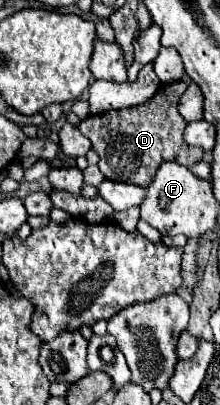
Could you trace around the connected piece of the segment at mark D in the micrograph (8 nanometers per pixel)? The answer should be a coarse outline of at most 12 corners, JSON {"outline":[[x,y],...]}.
{"outline":[[184,81],[144,105],[78,125],[106,179],[148,187],[160,163],[190,167]]}

